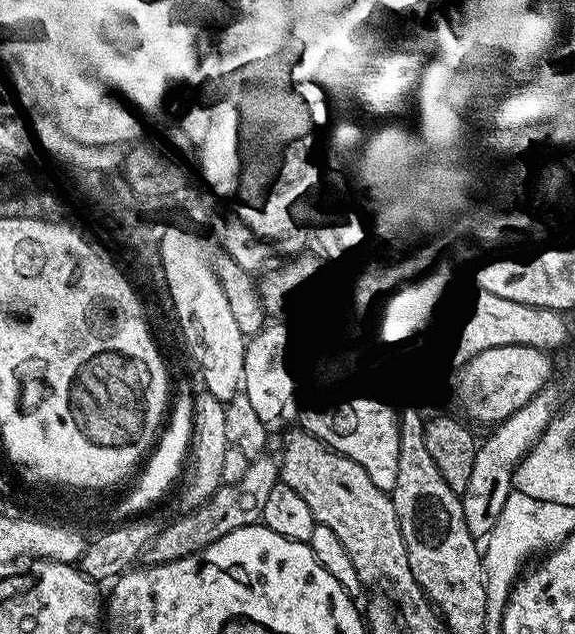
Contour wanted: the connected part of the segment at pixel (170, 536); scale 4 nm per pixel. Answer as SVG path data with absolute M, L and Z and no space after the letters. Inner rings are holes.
M260 455L250 462L245 477L236 485L222 484L214 496L206 502L204 507L180 516L180 521L166 525L151 545L148 546L145 557L150 564L164 565L170 561L177 561L194 553L200 553L206 545L217 543L229 531L237 531L246 525L258 525L262 522L265 503L269 500L269 491L280 484L278 460L271 455Z

